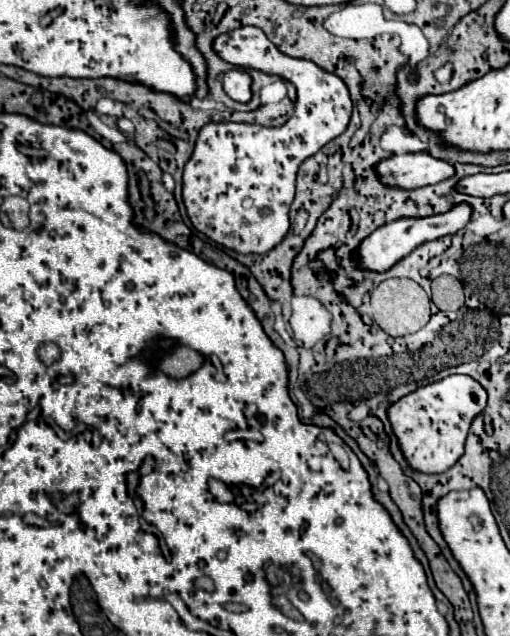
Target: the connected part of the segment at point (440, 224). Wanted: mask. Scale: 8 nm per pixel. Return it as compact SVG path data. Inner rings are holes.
M464 203L456 205L452 211L448 211L444 215L434 215L434 217L424 217L424 219L396 219L388 225L378 227L374 233L370 233L354 251L354 261L356 261L358 269L362 269L362 271L384 273L394 263L398 263L404 255L408 255L414 247L418 247L420 243L458 233L468 223L468 219L470 219L470 207ZM362 247L366 247L366 251Z

